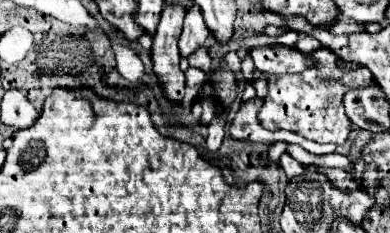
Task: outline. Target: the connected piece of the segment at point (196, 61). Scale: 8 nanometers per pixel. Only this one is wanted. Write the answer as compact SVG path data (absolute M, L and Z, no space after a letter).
M203 47L201 51L195 51L191 57L189 57L189 67L197 67L205 73L211 71L211 57L207 55L207 47Z

